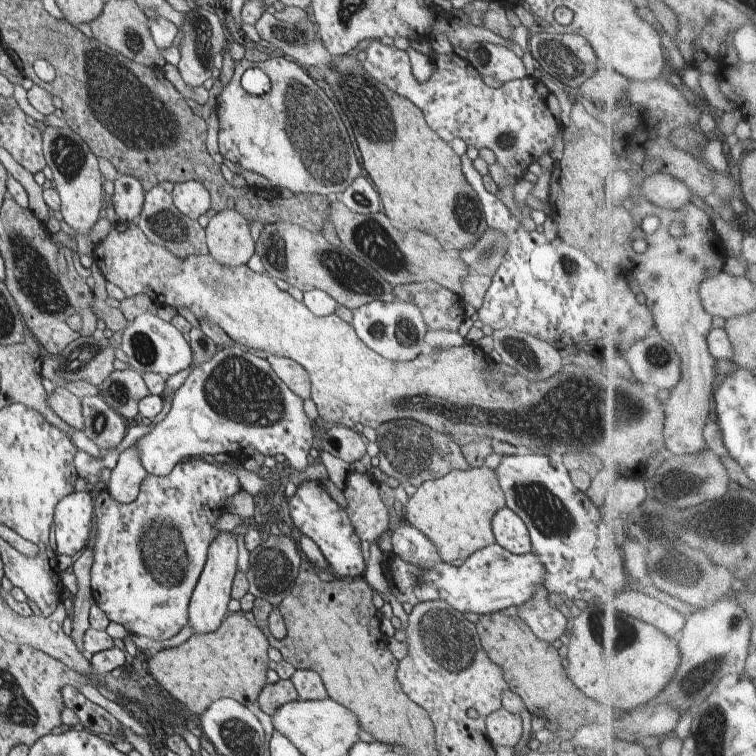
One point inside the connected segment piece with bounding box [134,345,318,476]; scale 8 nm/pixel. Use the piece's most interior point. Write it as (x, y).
(235, 402)

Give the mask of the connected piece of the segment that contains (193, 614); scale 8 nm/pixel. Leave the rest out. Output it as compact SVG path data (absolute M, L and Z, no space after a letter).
M220 532L210 544L207 559L190 597L188 607L187 626L192 628L194 635L214 632L229 613L228 602L231 599L233 580L236 572L238 572L238 547L236 537L230 532Z

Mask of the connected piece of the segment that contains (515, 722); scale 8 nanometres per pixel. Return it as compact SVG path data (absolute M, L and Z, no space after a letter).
M502 708L491 712L485 720L486 734L492 746L510 746L513 748L520 742L524 724L519 714L508 712Z

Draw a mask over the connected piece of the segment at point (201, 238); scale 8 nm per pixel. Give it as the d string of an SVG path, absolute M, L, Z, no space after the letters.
M155 186L145 192L145 199L141 213L136 223L144 232L146 238L156 246L170 250L178 258L188 258L190 255L208 255L205 228L197 220L184 216L175 206L171 194L162 186Z

